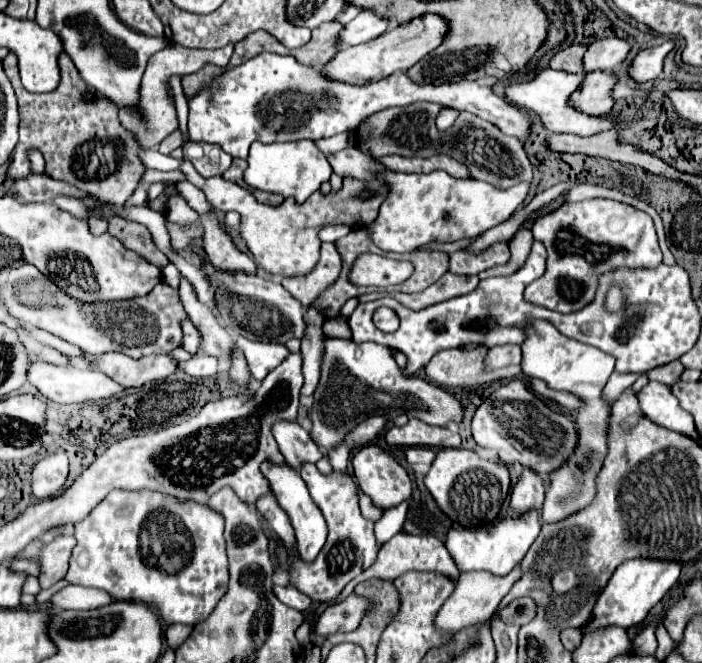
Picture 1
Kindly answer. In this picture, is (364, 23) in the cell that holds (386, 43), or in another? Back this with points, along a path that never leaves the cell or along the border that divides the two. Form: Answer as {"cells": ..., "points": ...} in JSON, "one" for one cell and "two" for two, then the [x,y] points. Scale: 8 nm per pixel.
{"cells":"two","points":[[341,48],[356,46],[364,44],[369,40],[374,40],[381,36],[381,34],[384,34],[392,23]]}

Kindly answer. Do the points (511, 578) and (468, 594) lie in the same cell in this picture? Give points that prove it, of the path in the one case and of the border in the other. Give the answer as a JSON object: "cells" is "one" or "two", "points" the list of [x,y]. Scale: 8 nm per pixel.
{"cells":"one","points":[[489,588]]}

